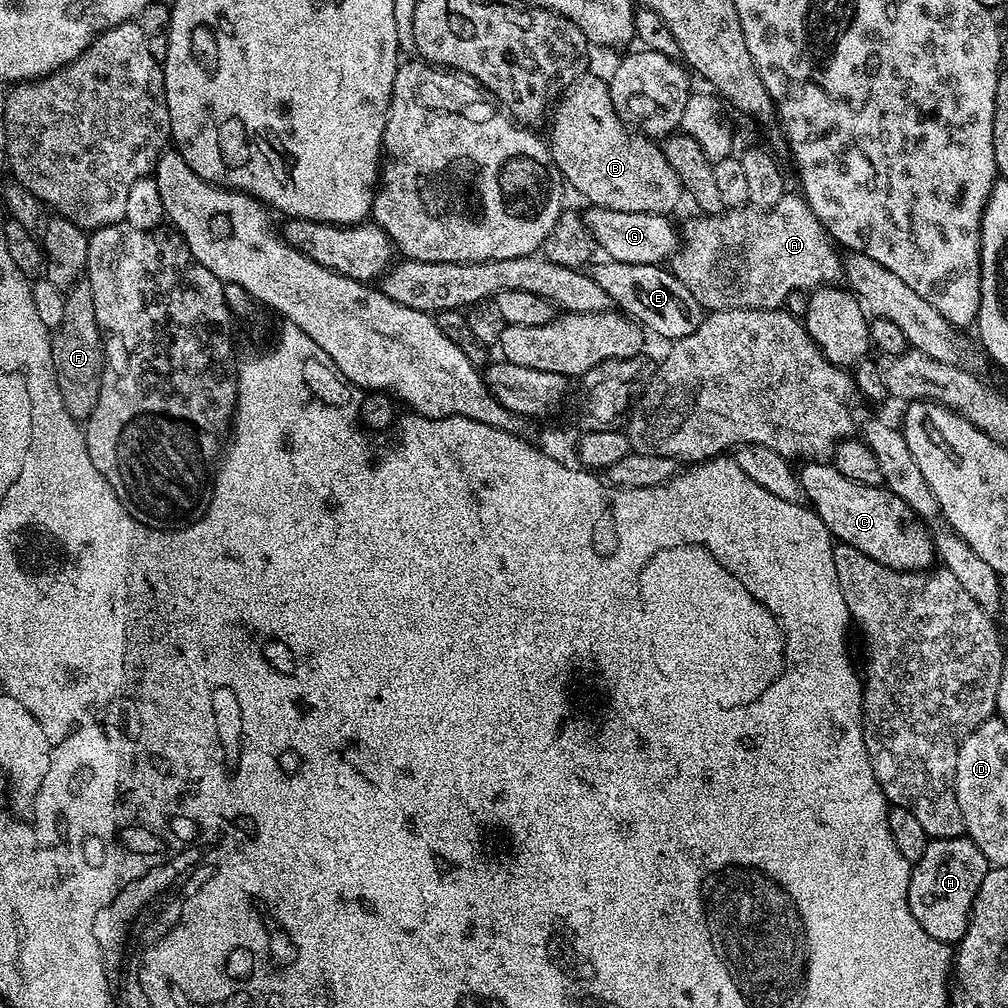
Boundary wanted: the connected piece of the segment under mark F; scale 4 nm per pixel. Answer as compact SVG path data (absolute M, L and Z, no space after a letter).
M81 278L64 293L62 322L52 332L52 357L54 374L58 378L58 390L62 390L62 402L76 420L87 421L98 406L98 394L102 394L104 377L104 333L94 314L94 290L92 283Z

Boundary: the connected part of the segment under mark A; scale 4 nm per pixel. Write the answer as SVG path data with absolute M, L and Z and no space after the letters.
M786 194L772 208L763 210L751 206L728 208L727 211L719 216L696 214L693 220L685 222L684 228L682 224L682 239L679 241L676 253L671 258L670 271L678 278L678 281L682 282L682 285L686 286L687 290L690 290L704 310L708 312L721 312L722 310L734 310L735 308L780 308L785 303L787 295L794 290L811 293L821 286L835 285L837 283L836 279L841 279L842 256L838 251L837 245L833 243L828 233L820 225L814 210L810 210L810 206L805 202L803 195L795 195Z

